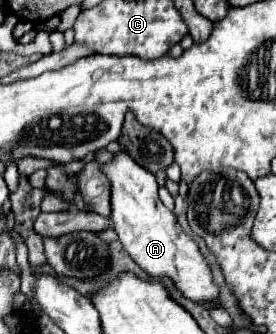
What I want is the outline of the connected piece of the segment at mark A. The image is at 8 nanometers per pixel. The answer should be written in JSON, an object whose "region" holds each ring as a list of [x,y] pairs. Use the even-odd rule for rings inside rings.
{"region":[[[117,151],[109,163],[101,165],[101,173],[111,183],[111,223],[125,251],[149,273],[149,275],[165,275],[175,281],[175,285],[197,303],[217,303],[219,289],[213,283],[211,269],[203,255],[199,253],[197,243],[183,233],[173,211],[169,211],[159,195],[155,175],[143,169],[133,161],[127,151]],[[193,287],[193,291],[189,289]],[[197,297],[197,299],[193,299]]]}

